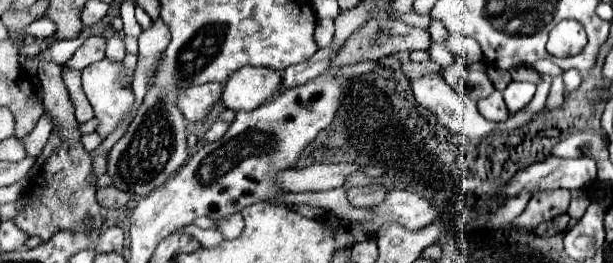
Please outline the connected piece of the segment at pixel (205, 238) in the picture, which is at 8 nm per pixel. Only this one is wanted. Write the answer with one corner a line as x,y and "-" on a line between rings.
189,225
189,227
185,227
185,233
193,235
201,243
201,247
217,247
217,243
223,241
223,235
219,233
219,229
215,225
209,229
199,229
197,225

